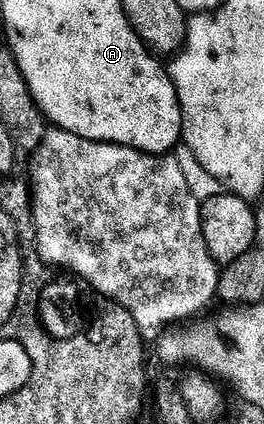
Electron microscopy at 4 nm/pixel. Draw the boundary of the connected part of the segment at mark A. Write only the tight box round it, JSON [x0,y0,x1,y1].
[16,25,182,156]

